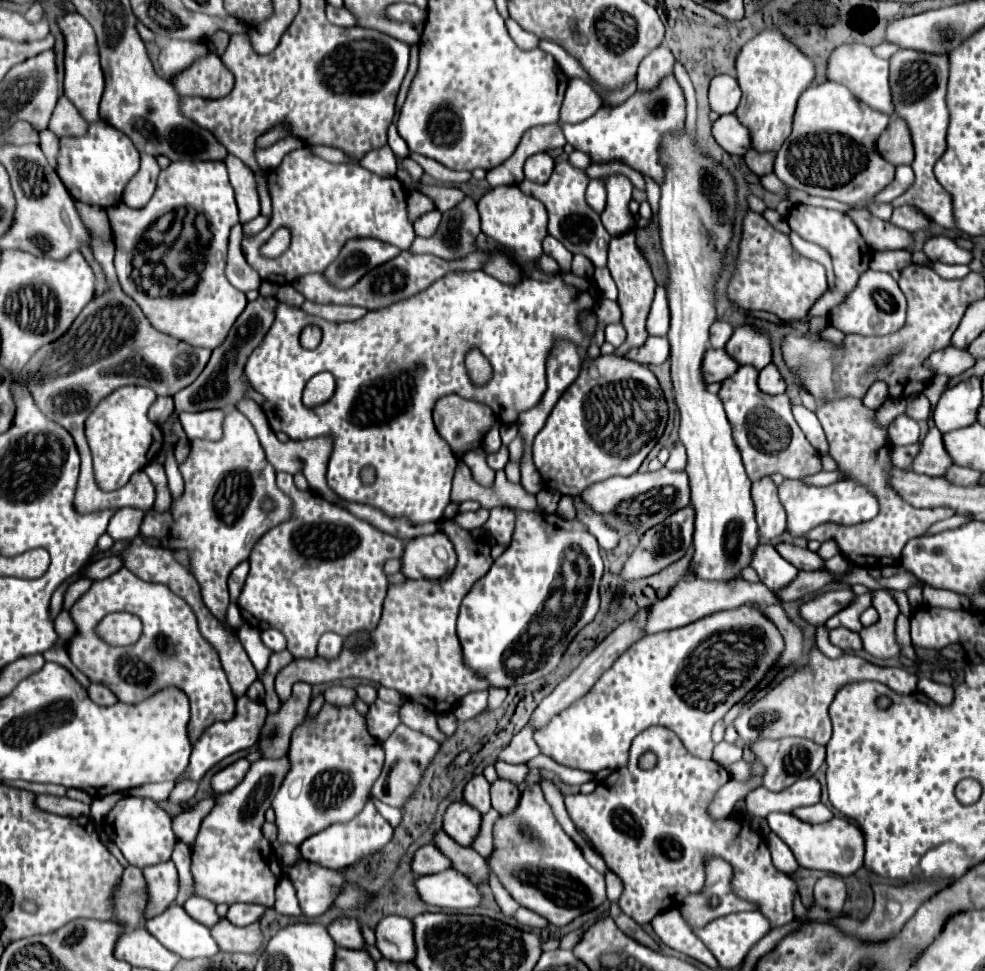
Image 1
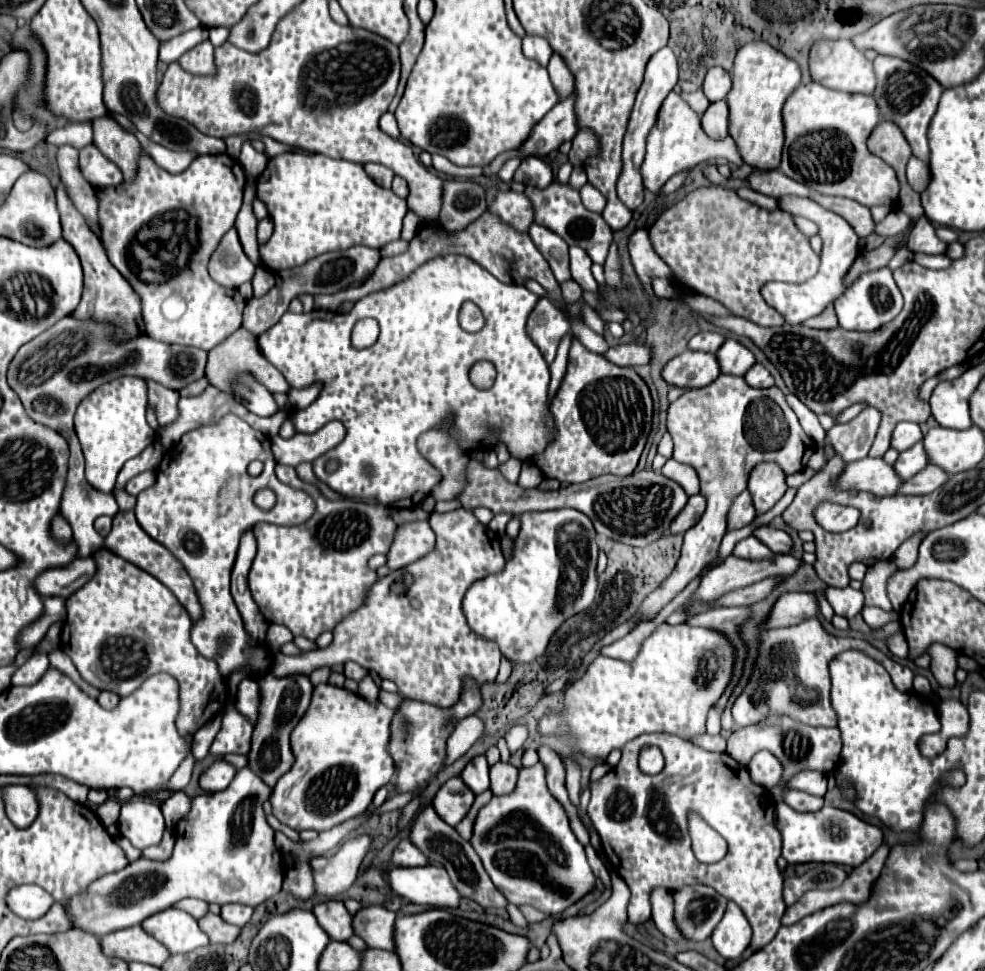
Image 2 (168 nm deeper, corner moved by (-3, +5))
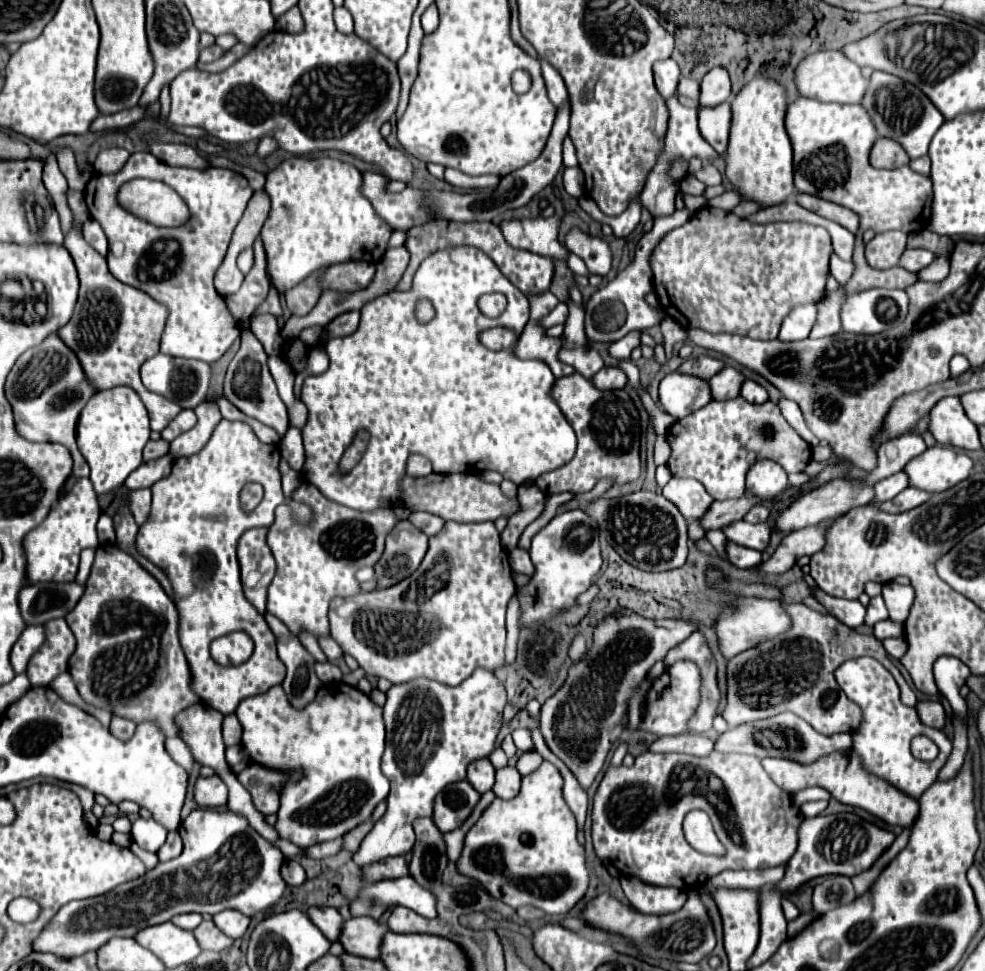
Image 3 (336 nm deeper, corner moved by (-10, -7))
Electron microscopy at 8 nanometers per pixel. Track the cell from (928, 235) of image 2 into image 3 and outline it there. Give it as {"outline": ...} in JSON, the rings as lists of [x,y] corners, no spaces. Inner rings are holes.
{"outline":[[[906,249],[900,257],[900,267],[906,271],[912,271],[912,273],[918,273],[934,259],[936,259],[936,255],[928,249]]]}

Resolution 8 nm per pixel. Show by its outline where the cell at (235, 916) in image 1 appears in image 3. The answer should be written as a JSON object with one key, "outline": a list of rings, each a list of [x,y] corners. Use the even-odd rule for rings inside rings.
{"outline":[[[222,911],[222,913],[216,913],[212,919],[214,919],[214,925],[224,935],[228,935],[232,939],[242,937],[248,929],[248,923],[250,923],[250,919],[246,915],[242,915],[240,911]]]}

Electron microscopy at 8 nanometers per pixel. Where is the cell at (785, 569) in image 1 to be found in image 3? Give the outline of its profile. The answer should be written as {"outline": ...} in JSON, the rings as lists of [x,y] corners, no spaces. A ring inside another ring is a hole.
{"outline":[[[726,541],[726,557],[728,557],[730,563],[734,563],[736,567],[754,567],[754,565],[758,565],[758,563],[762,561],[760,551],[748,549],[748,547],[730,543],[730,541]]]}

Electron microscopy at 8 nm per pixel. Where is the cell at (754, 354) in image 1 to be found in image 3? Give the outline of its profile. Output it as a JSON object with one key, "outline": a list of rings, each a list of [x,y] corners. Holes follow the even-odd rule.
{"outline":[[[724,367],[718,375],[714,375],[708,385],[714,401],[724,401],[724,399],[734,399],[740,395],[740,387],[744,383],[744,375],[736,371],[734,367]]]}

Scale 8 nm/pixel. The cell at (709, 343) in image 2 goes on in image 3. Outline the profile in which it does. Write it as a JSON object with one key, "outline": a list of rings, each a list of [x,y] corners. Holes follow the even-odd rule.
{"outline":[[[698,357],[698,359],[686,359],[678,371],[684,373],[684,375],[694,375],[694,377],[700,377],[704,381],[712,379],[716,373],[720,373],[724,369],[724,363],[718,361],[718,359],[712,359],[712,357]]]}

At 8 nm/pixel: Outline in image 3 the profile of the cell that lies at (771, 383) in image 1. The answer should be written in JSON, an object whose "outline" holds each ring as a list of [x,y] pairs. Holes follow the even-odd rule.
{"outline":[[[744,381],[742,389],[740,389],[740,395],[748,401],[748,403],[766,403],[768,401],[768,393],[762,385],[758,385],[756,381]]]}

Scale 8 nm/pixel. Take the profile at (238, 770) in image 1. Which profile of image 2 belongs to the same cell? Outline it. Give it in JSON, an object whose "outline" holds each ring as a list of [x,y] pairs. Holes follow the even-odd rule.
{"outline":[[[215,761],[215,763],[201,775],[199,785],[201,785],[203,789],[207,789],[207,791],[213,793],[213,791],[225,789],[225,787],[233,781],[235,773],[237,773],[237,769],[235,769],[231,763],[227,763],[227,761]]]}

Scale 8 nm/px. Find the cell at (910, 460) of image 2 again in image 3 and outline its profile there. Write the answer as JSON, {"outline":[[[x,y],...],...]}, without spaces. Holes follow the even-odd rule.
{"outline":[[[900,471],[896,475],[890,475],[890,477],[886,477],[886,479],[882,479],[882,481],[878,481],[874,485],[874,499],[872,499],[872,503],[876,505],[876,503],[884,503],[888,499],[894,499],[906,487],[908,487],[906,473]]]}

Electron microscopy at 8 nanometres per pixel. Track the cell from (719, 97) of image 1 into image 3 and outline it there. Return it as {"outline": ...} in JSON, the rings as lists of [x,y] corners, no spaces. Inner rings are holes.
{"outline":[[[724,67],[710,69],[702,81],[700,81],[700,105],[702,107],[714,107],[724,103],[730,97],[730,77],[724,71]]]}

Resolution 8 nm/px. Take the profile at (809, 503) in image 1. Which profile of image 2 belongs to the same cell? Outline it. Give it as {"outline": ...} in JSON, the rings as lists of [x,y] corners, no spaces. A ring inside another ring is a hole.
{"outline":[[[821,501],[813,509],[813,517],[825,531],[841,533],[841,531],[853,529],[859,523],[861,511],[855,507],[847,507],[847,505],[839,505],[839,503],[831,503],[831,501]]]}

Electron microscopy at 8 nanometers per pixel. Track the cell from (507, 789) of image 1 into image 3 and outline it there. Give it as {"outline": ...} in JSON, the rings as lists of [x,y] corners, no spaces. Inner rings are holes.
{"outline":[[[502,767],[496,771],[496,783],[492,791],[496,793],[496,797],[502,797],[502,799],[516,797],[520,791],[520,779],[522,777],[514,767]]]}

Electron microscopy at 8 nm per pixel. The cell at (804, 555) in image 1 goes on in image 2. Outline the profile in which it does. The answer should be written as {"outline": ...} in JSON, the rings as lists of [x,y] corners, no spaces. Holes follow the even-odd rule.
{"outline":[[[761,527],[753,533],[757,539],[761,539],[771,551],[775,553],[781,553],[781,555],[787,555],[791,553],[793,549],[793,541],[791,537],[785,533],[785,531],[779,531],[779,529],[771,529],[771,527]]]}

